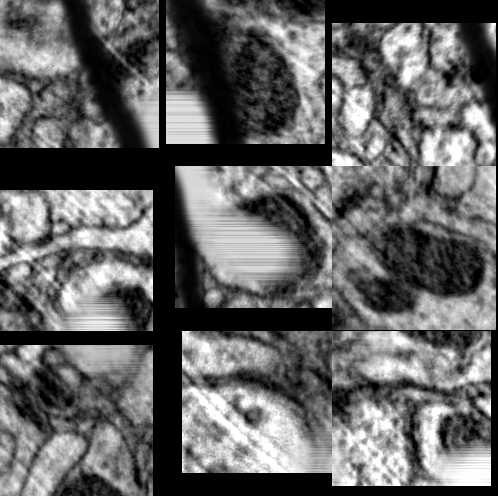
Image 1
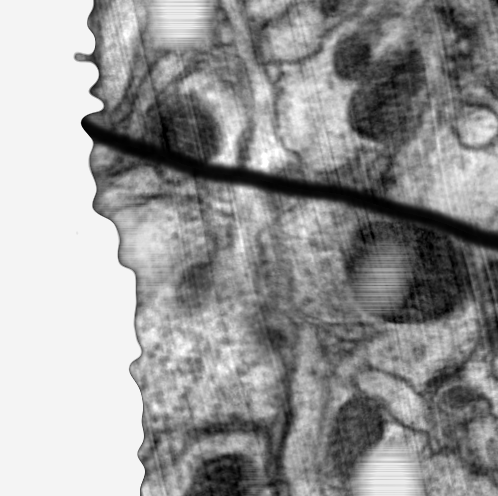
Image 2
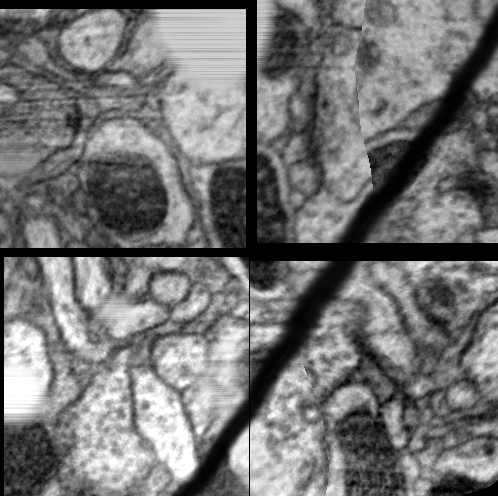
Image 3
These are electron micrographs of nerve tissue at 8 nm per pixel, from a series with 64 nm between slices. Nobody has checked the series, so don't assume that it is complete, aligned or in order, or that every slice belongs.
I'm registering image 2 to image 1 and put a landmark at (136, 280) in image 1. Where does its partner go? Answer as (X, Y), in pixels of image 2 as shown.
(222, 146)

